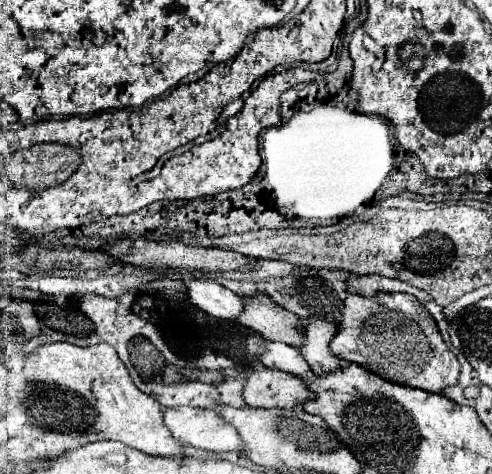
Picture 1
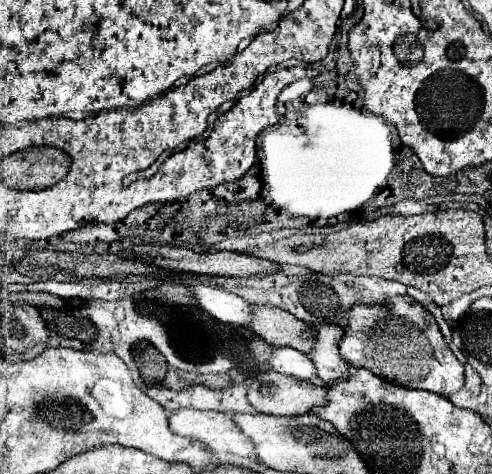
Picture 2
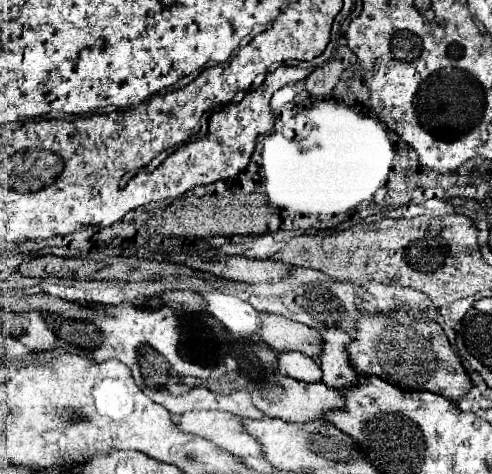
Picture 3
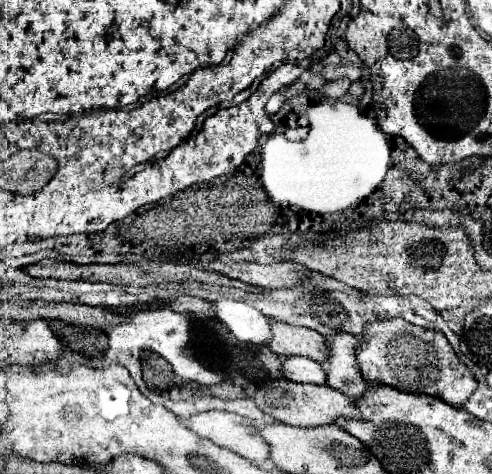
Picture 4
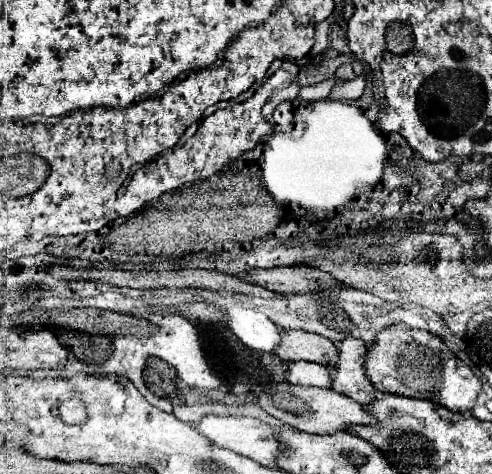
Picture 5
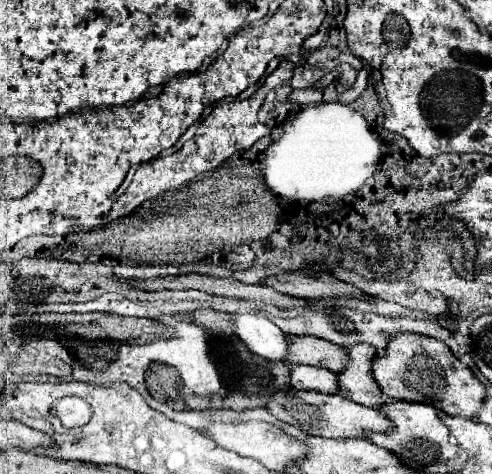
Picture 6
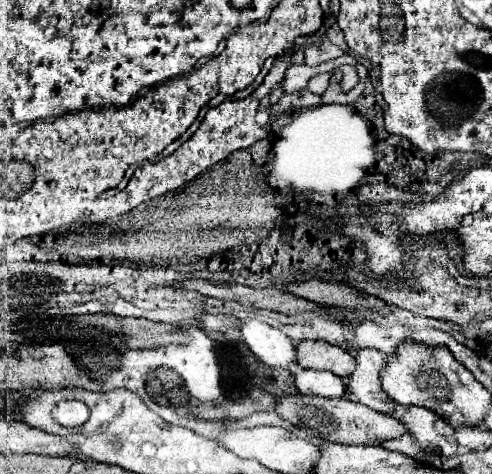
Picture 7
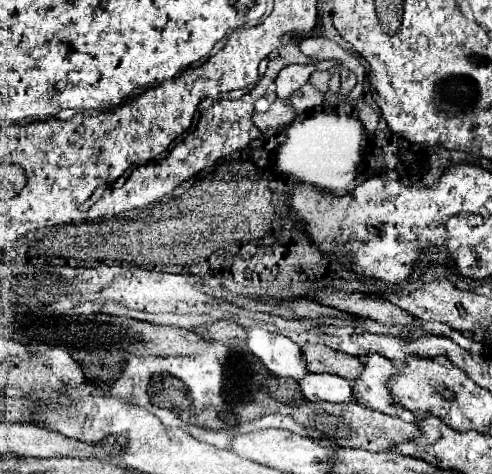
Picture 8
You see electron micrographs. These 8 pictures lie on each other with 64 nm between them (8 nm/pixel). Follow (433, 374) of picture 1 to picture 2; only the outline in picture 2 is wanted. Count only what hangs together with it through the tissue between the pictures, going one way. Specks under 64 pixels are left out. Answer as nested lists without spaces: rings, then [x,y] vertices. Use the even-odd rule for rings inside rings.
[[[396,296],[374,306],[356,302],[350,308],[348,326],[338,348],[348,364],[366,368],[392,384],[442,396],[450,396],[464,386],[464,366],[444,342],[434,316],[410,296]]]

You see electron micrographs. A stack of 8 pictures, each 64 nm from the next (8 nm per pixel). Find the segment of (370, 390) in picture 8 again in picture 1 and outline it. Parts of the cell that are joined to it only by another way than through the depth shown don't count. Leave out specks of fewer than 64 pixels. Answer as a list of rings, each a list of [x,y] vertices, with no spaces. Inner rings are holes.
[[[300,318],[306,330],[306,342],[298,348],[314,374],[332,372],[338,366],[338,358],[330,352],[330,342],[336,334],[336,326],[320,318]]]

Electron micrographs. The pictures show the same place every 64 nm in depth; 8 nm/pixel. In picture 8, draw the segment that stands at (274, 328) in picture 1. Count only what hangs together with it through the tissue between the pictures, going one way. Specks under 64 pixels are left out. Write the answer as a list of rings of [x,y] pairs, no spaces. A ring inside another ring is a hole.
[[[322,344],[304,346],[302,358],[306,362],[308,372],[318,372],[318,374],[328,372],[328,374],[342,376],[346,380],[356,380],[356,376],[360,376],[360,368],[362,368],[362,362],[356,356],[336,352]]]

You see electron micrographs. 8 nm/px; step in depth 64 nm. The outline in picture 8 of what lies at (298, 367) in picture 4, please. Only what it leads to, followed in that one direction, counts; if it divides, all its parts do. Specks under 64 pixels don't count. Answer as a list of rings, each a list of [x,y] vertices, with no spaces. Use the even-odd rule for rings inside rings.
[[[308,372],[304,380],[298,382],[300,390],[308,400],[326,400],[326,402],[352,402],[352,384],[346,378],[334,374],[312,374]]]

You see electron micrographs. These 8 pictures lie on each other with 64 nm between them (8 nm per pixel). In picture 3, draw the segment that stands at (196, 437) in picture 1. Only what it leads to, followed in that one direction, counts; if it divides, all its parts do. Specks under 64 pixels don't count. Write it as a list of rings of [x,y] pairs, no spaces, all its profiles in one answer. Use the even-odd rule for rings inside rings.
[[[206,410],[206,412],[184,412],[174,418],[176,426],[182,432],[206,438],[214,442],[218,448],[240,456],[262,456],[260,444],[244,432],[244,426],[238,416],[220,410]]]

